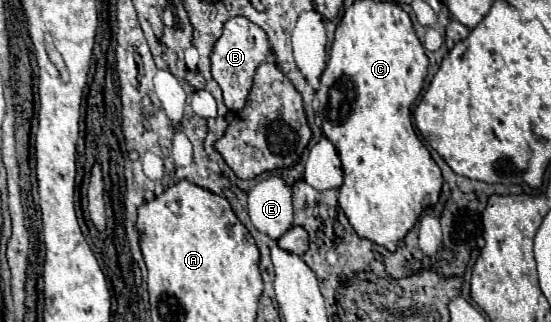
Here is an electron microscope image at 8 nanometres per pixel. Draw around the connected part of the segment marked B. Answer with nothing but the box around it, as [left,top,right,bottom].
[212,16,270,112]

